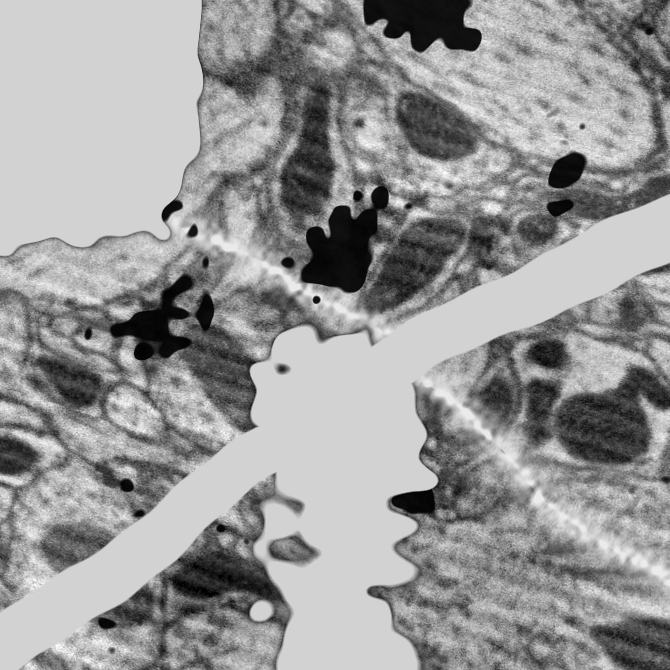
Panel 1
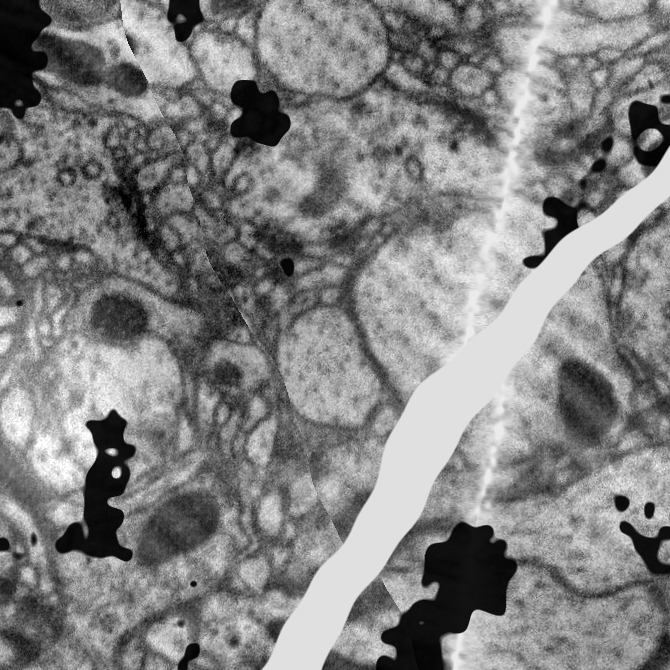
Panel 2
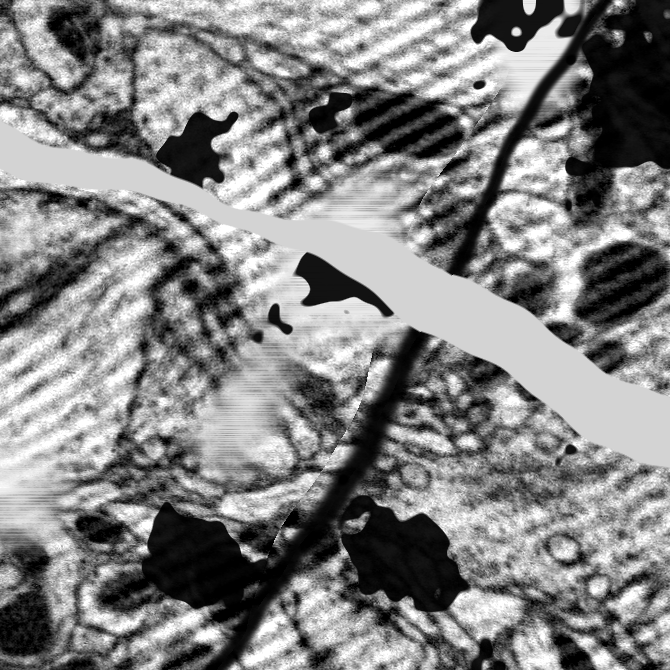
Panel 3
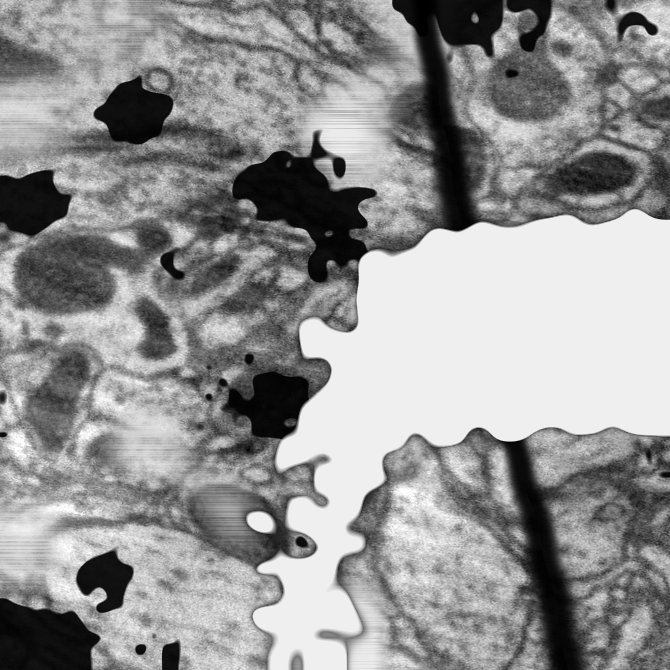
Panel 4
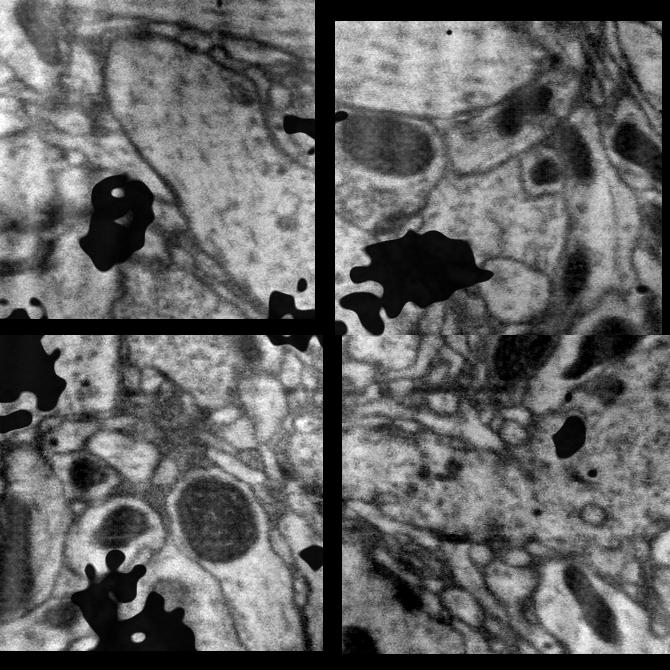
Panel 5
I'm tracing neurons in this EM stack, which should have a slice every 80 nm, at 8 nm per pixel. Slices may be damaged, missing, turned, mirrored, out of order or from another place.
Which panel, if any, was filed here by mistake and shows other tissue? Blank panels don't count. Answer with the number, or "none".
2

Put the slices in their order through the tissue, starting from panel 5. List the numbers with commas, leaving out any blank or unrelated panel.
5, 3, 4, 1

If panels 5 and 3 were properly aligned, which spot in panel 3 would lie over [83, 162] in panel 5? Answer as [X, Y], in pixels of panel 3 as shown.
[99, 209]

